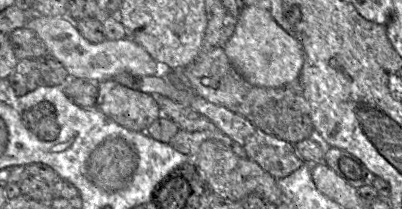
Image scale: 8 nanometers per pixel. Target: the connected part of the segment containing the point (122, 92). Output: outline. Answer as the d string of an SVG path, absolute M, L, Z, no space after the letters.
M116 81L98 83L96 107L108 118L133 131L145 131L162 116L156 97Z

